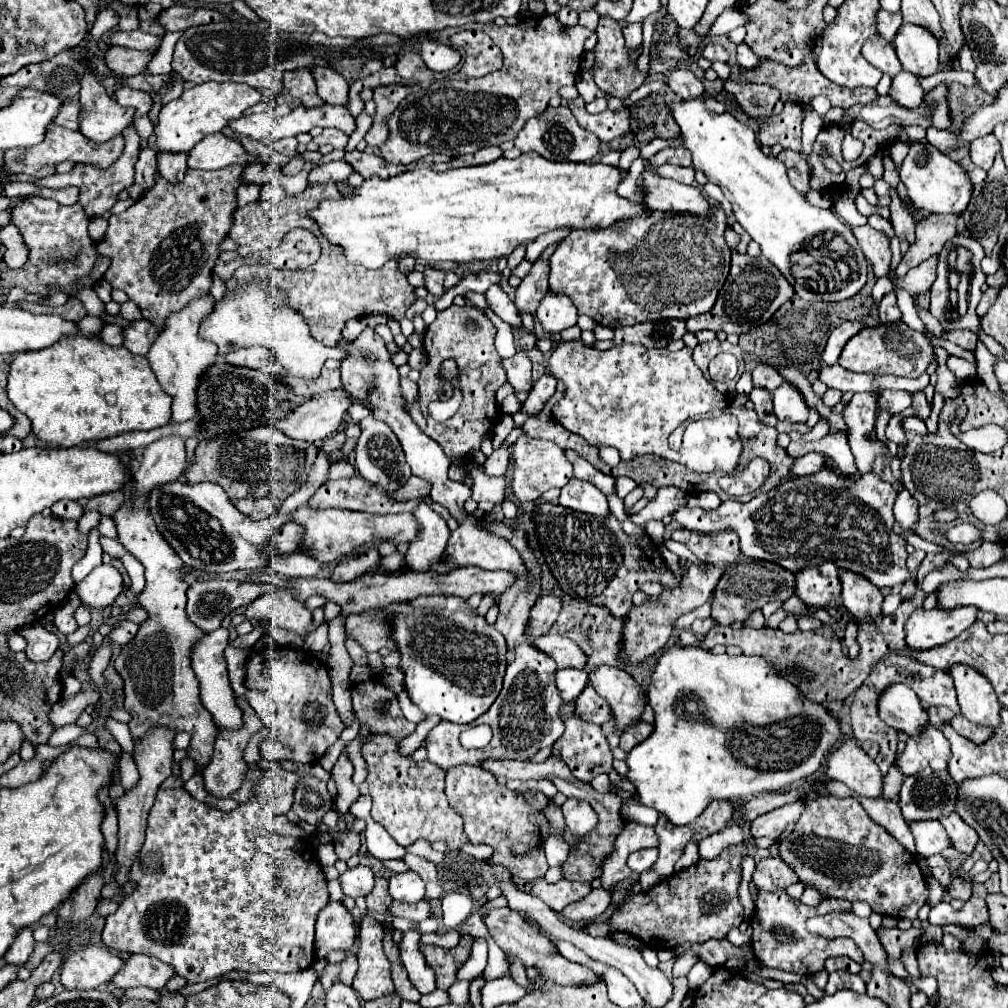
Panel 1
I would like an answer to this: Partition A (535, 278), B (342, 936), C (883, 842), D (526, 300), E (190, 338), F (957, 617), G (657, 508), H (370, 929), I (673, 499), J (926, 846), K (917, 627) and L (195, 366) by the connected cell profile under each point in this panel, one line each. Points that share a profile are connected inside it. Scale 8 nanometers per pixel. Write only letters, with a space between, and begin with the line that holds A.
A D
B
C
E L
F K
G I
H
J

